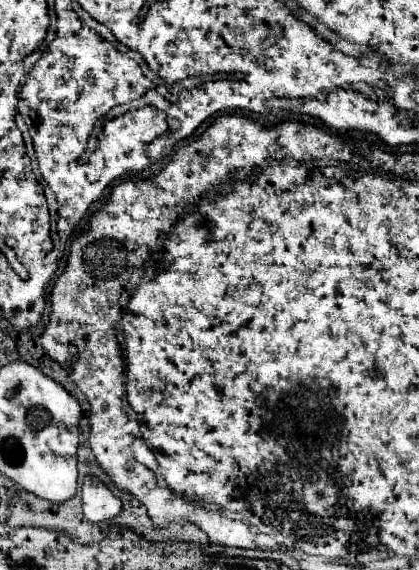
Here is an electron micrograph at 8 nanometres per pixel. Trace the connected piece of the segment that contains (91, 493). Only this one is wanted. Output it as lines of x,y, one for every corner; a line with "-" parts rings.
84,477
82,485
82,509
84,517
92,523
118,517
122,511
122,501
96,477

